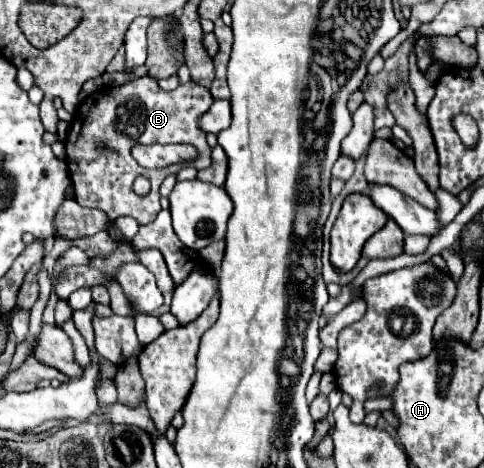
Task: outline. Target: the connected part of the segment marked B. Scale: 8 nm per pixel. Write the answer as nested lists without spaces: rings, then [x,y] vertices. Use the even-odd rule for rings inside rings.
[[[150,76],[136,78],[124,86],[96,90],[90,96],[86,96],[74,114],[66,140],[66,162],[74,184],[76,202],[86,208],[102,210],[108,216],[108,220],[130,216],[138,220],[138,224],[152,222],[160,212],[158,188],[162,180],[168,174],[178,172],[182,164],[166,166],[160,170],[142,168],[130,154],[132,146],[154,142],[190,144],[198,150],[198,156],[190,165],[196,170],[207,168],[210,164],[210,146],[206,142],[206,134],[198,126],[198,120],[210,110],[212,102],[214,98],[210,90],[192,80],[178,86],[172,92],[166,92]],[[96,146],[104,146],[106,156],[96,156]],[[140,174],[148,176],[152,182],[152,190],[144,198],[132,192],[132,182]]]

